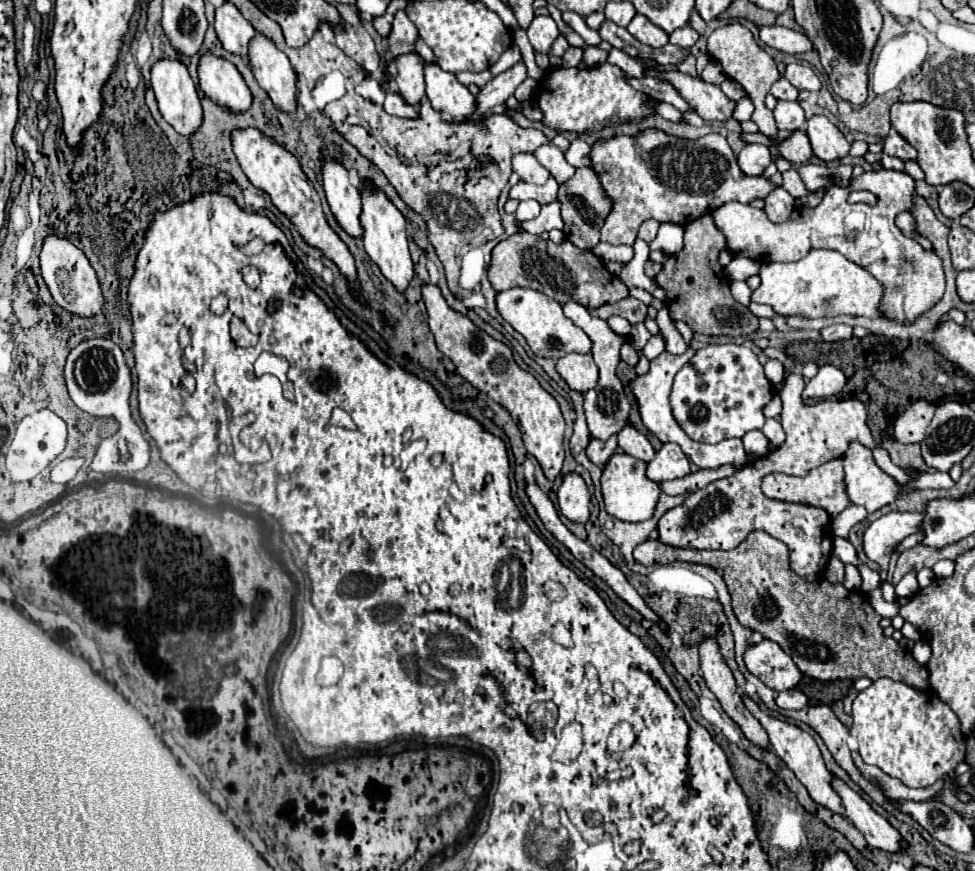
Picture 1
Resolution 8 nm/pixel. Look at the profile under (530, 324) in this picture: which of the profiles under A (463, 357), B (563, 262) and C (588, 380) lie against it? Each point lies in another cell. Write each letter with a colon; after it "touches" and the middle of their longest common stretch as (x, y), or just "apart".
A: apart
B: touches (533, 289)
C: touches (571, 353)

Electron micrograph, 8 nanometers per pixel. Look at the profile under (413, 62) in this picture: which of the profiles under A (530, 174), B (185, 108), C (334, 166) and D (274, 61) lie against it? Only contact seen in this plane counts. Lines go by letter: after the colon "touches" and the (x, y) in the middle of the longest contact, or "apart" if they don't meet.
A: apart
B: apart
C: apart
D: apart

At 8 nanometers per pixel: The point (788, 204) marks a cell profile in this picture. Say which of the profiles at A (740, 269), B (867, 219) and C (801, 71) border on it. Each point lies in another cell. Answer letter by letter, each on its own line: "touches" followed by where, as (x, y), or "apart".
A: apart
B: touches (777, 222)
C: apart

